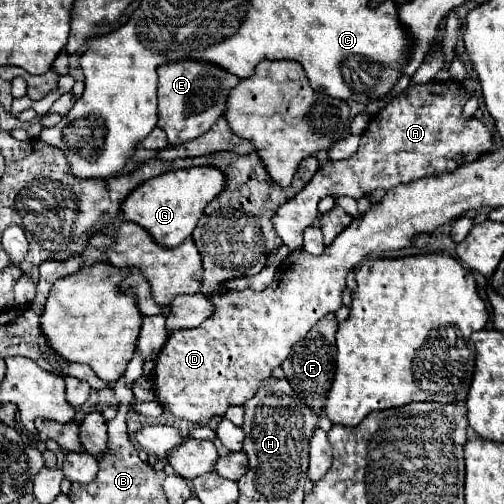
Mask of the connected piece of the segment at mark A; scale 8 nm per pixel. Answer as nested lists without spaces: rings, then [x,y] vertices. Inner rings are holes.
[[[449,79],[445,83],[429,81],[425,85],[411,85],[405,91],[401,91],[399,95],[395,95],[393,99],[389,99],[387,105],[375,117],[371,117],[365,133],[361,135],[359,149],[353,157],[343,159],[343,161],[327,161],[325,165],[321,165],[317,169],[317,173],[313,175],[313,179],[299,193],[277,209],[277,213],[273,215],[273,227],[279,233],[279,237],[283,239],[283,243],[291,251],[301,249],[303,231],[315,223],[315,219],[319,217],[317,203],[327,195],[331,195],[331,197],[347,195],[347,197],[359,199],[375,187],[393,189],[395,185],[401,185],[401,183],[411,183],[421,177],[431,177],[431,175],[439,175],[443,171],[451,171],[453,167],[467,163],[469,153],[489,153],[493,147],[493,135],[489,133],[485,123],[481,123],[475,117],[469,117],[469,119],[463,117],[463,105],[473,95],[475,93],[469,93],[459,81]]]

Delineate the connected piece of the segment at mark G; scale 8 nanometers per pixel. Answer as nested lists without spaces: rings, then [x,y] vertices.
[[[191,167],[163,173],[141,183],[123,201],[121,211],[125,221],[141,225],[161,247],[181,245],[195,229],[205,205],[223,191],[223,173],[211,167]]]

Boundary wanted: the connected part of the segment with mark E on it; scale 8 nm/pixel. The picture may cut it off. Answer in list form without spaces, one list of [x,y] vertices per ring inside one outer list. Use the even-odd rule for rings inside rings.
[[[177,61],[167,67],[159,67],[159,123],[167,133],[169,145],[187,143],[201,133],[207,133],[213,123],[223,115],[227,93],[239,83],[239,79],[217,65],[199,61]]]

